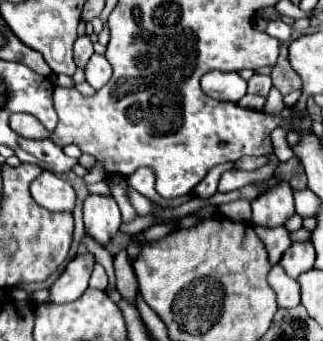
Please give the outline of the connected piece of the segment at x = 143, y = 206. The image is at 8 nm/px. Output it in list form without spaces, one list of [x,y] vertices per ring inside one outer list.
[[[127,188],[127,198],[129,198],[129,202],[133,204],[133,208],[137,210],[137,214],[139,216],[147,216],[149,212],[151,212],[151,206],[153,206],[153,202],[151,200],[147,200],[145,196],[141,196],[135,188]]]

